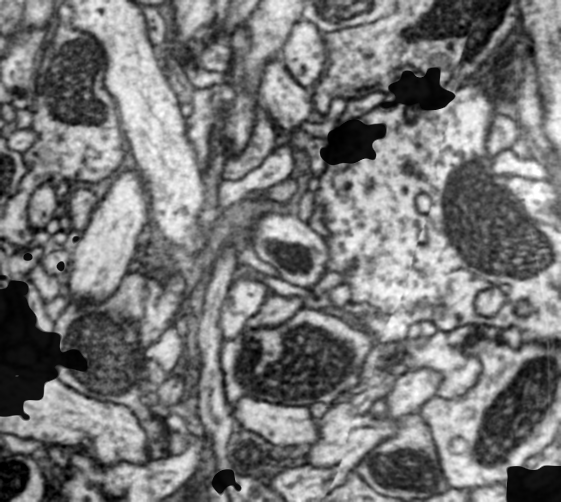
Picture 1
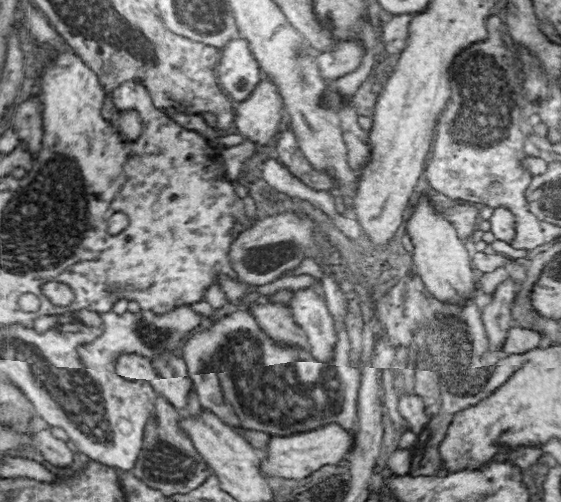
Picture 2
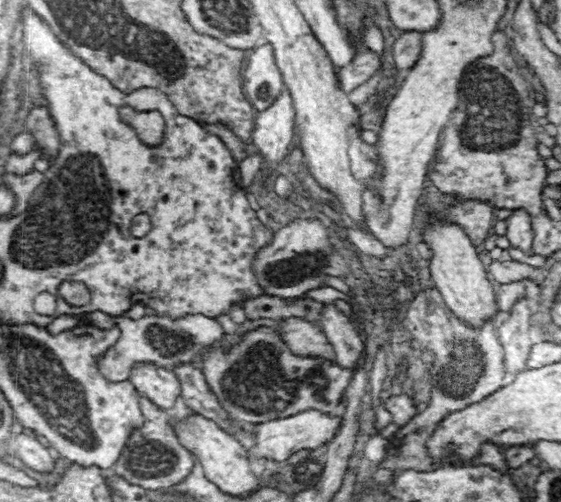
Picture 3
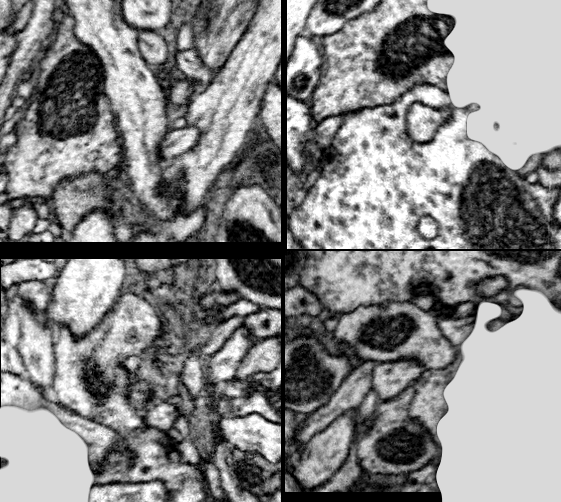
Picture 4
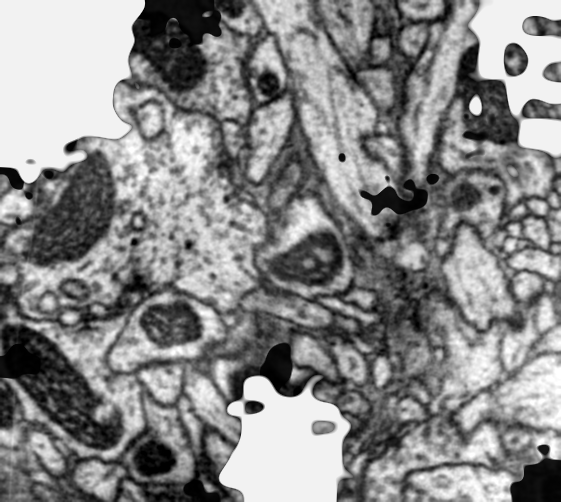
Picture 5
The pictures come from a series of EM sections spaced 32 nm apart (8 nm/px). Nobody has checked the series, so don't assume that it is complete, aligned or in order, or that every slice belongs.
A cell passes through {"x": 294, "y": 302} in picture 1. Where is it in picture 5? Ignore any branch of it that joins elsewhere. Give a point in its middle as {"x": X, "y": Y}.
{"x": 308, "y": 353}

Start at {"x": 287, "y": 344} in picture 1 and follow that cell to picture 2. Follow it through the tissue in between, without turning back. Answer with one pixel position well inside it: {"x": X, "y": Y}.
{"x": 272, "y": 383}

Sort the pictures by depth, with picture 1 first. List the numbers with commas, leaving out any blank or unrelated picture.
1, 2, 3, 4, 5

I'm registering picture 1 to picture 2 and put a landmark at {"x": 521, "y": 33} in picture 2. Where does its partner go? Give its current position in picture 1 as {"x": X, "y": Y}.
{"x": 35, "y": 23}

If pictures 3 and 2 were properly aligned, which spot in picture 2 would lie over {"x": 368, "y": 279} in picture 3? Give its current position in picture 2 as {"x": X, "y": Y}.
{"x": 350, "y": 266}

